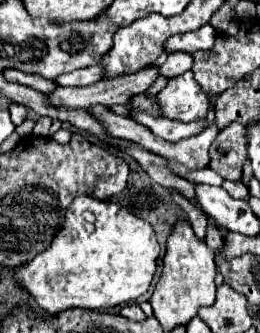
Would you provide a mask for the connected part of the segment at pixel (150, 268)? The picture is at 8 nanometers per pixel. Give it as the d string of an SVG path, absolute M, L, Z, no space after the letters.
M76 197L50 247L16 269L18 283L48 313L80 307L108 309L144 295L154 279L160 247L148 221L110 200Z

